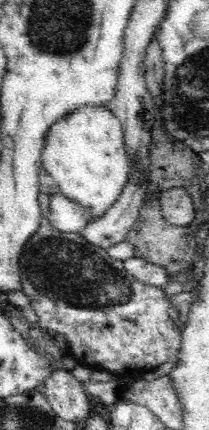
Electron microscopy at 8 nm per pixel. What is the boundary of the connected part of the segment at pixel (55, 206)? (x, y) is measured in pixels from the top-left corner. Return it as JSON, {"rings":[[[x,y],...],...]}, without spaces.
{"rings":[[[56,192],[49,196],[50,212],[48,212],[48,223],[55,230],[64,233],[79,233],[89,224],[89,214],[83,210],[77,202],[64,197],[64,194]]]}

